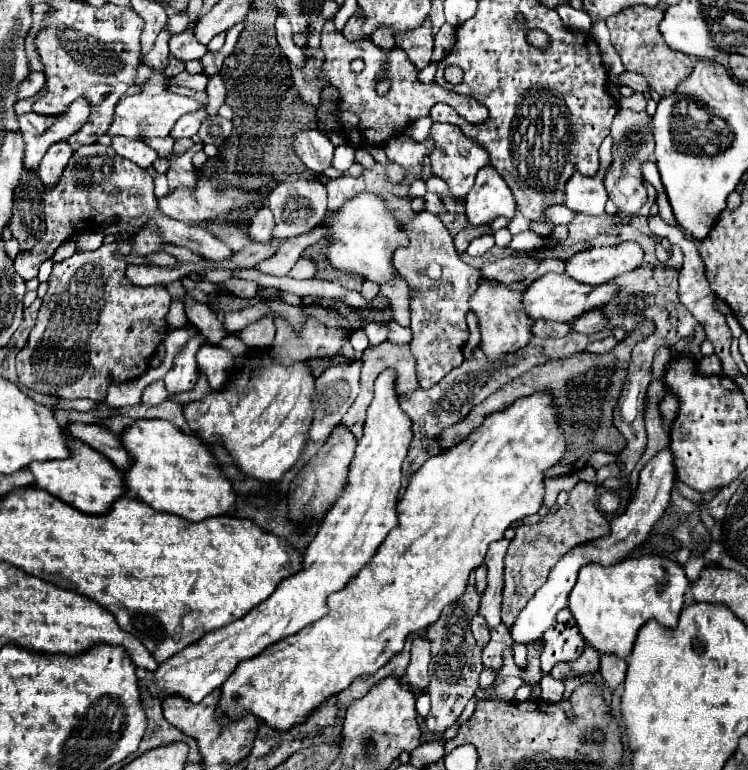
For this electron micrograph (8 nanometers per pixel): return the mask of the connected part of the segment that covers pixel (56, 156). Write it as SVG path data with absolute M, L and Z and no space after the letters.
M66 141L50 147L46 157L42 159L42 167L38 169L38 177L42 179L46 189L54 189L58 185L62 171L66 169L70 157L72 157L72 151L70 151L70 145Z

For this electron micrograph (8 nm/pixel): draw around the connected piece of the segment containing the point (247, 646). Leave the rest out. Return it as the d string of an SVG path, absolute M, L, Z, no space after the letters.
M384 371L376 379L376 393L372 405L368 407L364 435L358 441L356 455L350 463L346 489L326 513L318 535L304 551L304 571L284 579L276 591L244 615L244 619L206 633L194 645L160 663L148 683L150 697L166 699L170 695L178 695L198 703L212 691L220 689L240 661L260 655L272 643L278 643L308 623L324 617L328 613L328 595L340 591L354 575L358 575L358 571L376 553L388 531L398 525L396 501L400 489L400 465L408 453L410 441L410 419L398 407L394 371Z

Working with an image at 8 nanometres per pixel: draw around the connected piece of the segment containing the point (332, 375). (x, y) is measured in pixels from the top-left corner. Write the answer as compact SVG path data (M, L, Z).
M362 359L332 365L316 379L314 391L314 417L310 427L312 441L324 441L332 429L342 421L354 399L358 397Z

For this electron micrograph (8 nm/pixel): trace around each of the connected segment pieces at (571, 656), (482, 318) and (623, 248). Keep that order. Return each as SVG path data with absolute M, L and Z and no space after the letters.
M568 609L560 611L554 627L546 631L544 641L544 651L540 655L544 673L550 673L560 661L576 661L584 651L582 635L578 635L578 627L574 627L574 617L568 613Z
M482 281L476 289L476 293L470 297L470 311L476 313L478 323L480 323L480 347L482 353L494 363L496 359L500 359L502 355L514 353L522 347L528 345L530 337L532 337L532 325L534 321L530 321L528 313L522 311L522 293L512 291L508 285L502 283L488 283Z
M620 243L614 247L592 247L572 255L566 261L566 275L578 283L602 285L642 263L644 251L636 243Z

